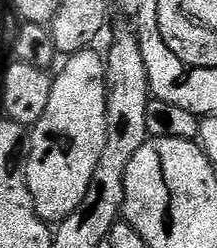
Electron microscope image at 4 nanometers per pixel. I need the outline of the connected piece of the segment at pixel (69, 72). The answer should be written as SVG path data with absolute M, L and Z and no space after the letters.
M88 48L70 55L63 67L58 67L59 75L56 73L51 79L51 91L49 92L49 105L45 112L41 112L41 120L37 120L35 125L29 130L29 145L25 150L25 173L27 176L27 187L33 196L33 204L37 208L37 216L41 216L48 224L58 224L67 218L85 200L85 192L89 192L89 180L93 180L93 172L97 168L97 160L101 160L101 152L105 152L105 132L107 131L107 67L104 59L94 54L94 49Z

